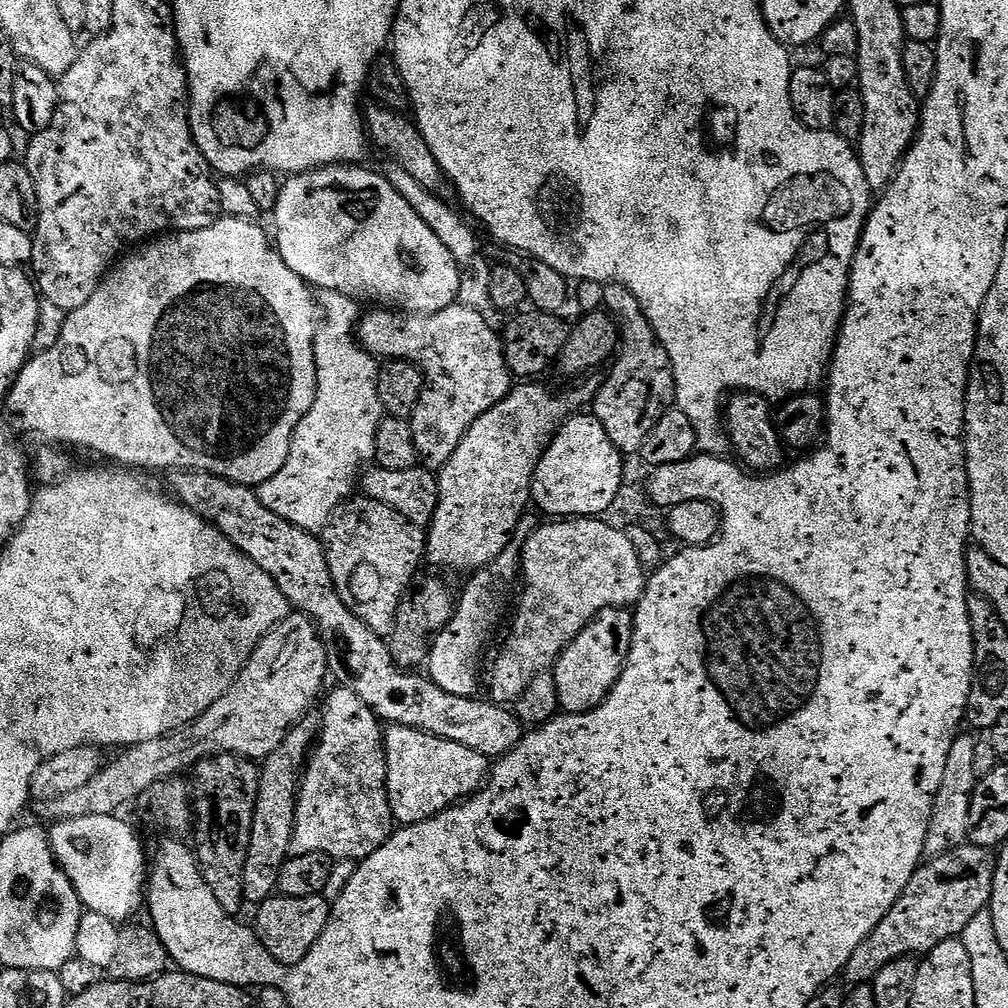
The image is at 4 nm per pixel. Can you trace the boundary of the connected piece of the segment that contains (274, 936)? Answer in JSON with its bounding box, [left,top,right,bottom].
[254,894,330,966]

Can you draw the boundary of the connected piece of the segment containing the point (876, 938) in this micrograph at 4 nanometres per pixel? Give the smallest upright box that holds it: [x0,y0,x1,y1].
[846,842,994,986]

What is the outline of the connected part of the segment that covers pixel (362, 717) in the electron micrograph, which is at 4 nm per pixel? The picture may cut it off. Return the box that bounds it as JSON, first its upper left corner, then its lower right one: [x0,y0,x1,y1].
[290,686,386,862]

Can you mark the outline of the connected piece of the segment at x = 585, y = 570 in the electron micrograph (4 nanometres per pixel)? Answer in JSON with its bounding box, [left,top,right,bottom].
[486,518,646,706]

